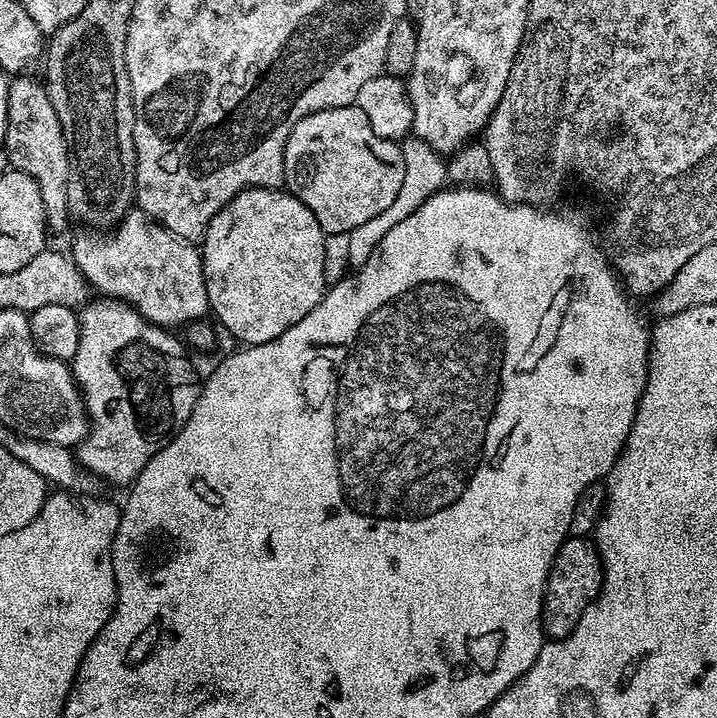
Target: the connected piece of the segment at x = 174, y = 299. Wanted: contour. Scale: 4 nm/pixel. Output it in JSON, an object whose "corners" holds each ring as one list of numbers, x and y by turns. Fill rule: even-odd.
{"corners":[[129,211,107,234,84,230,73,242,70,255,89,285,100,291,97,293,128,304,152,324,172,330,175,324,195,324,209,315,201,249,163,228,145,212]]}

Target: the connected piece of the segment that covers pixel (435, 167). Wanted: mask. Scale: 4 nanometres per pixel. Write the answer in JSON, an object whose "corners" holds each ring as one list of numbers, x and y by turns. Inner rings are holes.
{"corners":[[408,138,403,141,402,147,406,174,402,174,402,186,398,190,398,198,394,198,392,205,386,210,382,210,382,214,370,218,370,222,362,222,362,226,358,226,354,231,348,233,350,265,353,269,361,268,366,262,366,258,370,258,370,254,378,246,378,242,382,242,382,238,386,238,386,234,390,234,390,230,394,230,394,226,398,226,398,222,402,222,402,218,406,218,415,208,422,206,422,202,426,202,426,198,441,191,448,180,445,157,441,153,435,152,429,144,425,144,423,140]]}

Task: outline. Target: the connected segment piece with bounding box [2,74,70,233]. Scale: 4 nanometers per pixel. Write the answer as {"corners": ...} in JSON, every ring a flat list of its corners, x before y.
{"corners":[[20,74,8,86,8,129,2,142,3,155,15,171,30,174,38,182,42,193,42,206,46,210,46,222,54,233,68,228,68,179,70,158,66,138,62,134,62,122,54,114,54,102,50,102,48,89,43,83,31,80,28,74]]}

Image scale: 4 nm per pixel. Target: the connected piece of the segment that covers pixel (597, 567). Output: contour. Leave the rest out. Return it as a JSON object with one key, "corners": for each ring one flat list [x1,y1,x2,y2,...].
{"corners":[[582,536,565,540,554,558,544,591,544,634,552,640,565,640,578,626,578,618,600,595,600,584,604,581,604,570,595,543]]}

